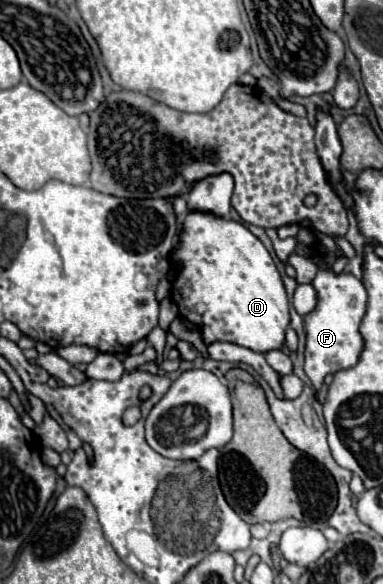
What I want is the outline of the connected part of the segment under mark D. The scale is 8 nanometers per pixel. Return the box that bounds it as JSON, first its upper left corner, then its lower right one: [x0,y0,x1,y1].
[171,211,289,353]

